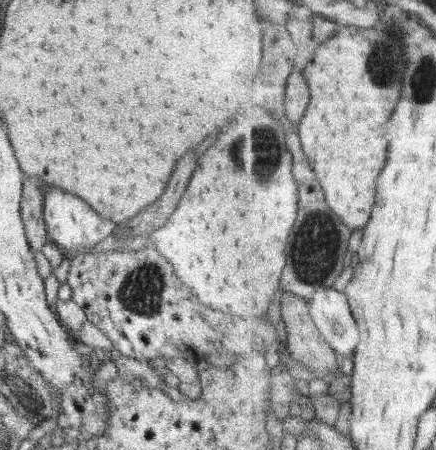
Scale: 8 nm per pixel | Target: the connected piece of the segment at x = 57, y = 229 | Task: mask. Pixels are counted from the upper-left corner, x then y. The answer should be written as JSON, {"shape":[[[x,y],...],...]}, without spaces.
{"shape":[[[60,188],[48,190],[43,205],[43,220],[48,240],[54,242],[63,252],[95,247],[114,232],[116,225],[95,212],[86,201],[72,194],[64,194]]]}

